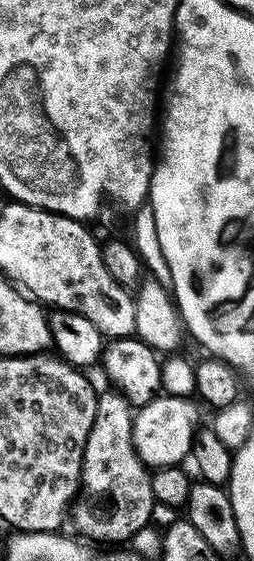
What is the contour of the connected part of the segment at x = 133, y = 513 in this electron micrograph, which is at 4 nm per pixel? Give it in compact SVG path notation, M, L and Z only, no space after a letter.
M102 390L98 394L95 421L92 423L91 432L88 433L87 445L84 447L81 496L79 504L76 504L73 509L73 521L81 525L82 533L91 535L92 542L99 541L101 543L132 540L132 537L139 530L152 522L153 507L156 508L157 505L153 491L152 474L140 460L137 448L132 441L134 414L130 403L120 392L110 390Z

